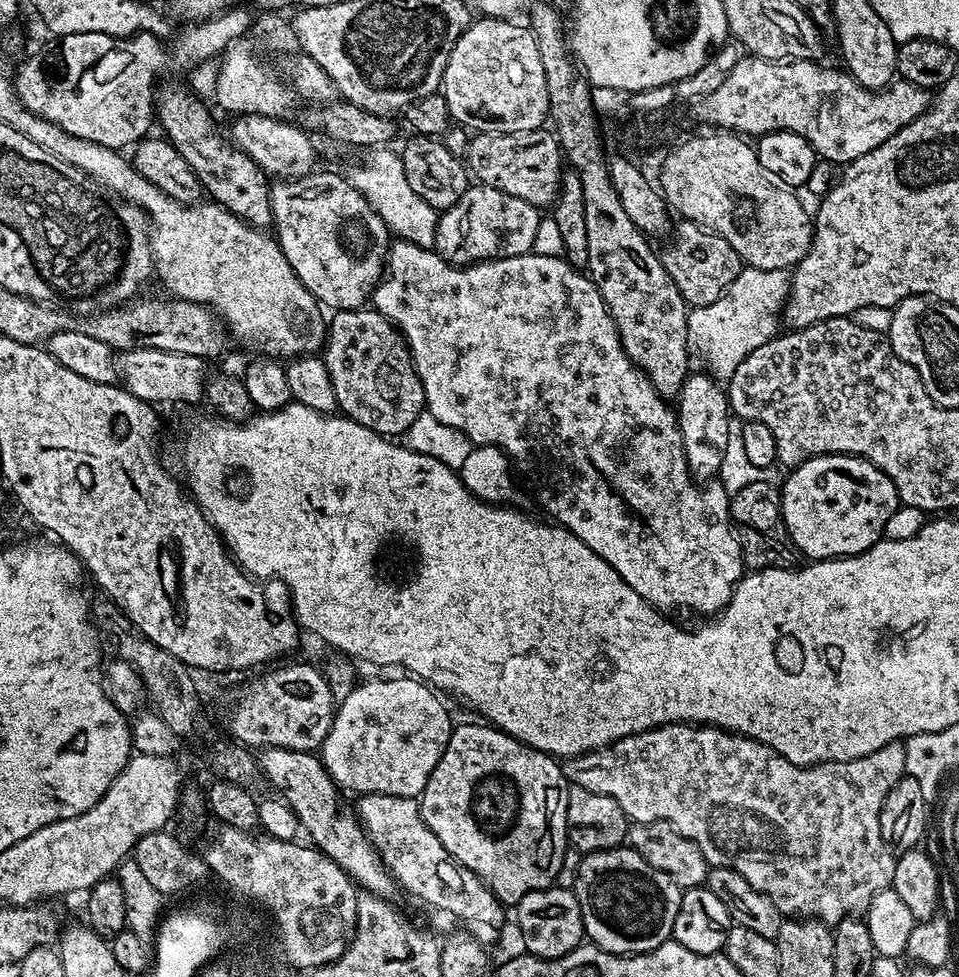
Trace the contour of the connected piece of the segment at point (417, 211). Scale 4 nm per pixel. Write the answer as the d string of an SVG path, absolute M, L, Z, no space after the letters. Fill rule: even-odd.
M380 150L369 155L372 157L369 158L367 164L350 169L349 172L346 172L346 178L365 194L372 194L377 187L377 196L369 195L368 201L372 209L382 218L382 222L393 237L410 242L414 246L435 249L437 209L432 208L430 202L418 198L418 194L414 194L410 181L406 179L403 159L397 153L395 156L394 153L388 151L392 150ZM380 176L388 177L380 184Z

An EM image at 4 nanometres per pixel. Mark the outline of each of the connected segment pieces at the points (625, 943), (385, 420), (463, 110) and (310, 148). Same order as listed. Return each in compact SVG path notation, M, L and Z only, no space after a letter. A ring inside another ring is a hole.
M621 846L587 853L577 870L574 891L578 906L582 910L584 935L597 948L614 952L617 956L627 956L637 952L649 952L672 939L674 918L678 918L682 890L674 882L674 878L670 878L670 874L654 870L654 866L650 866L650 862L646 862L646 858L642 858L632 848Z
M371 306L336 312L333 317L322 359L334 382L337 409L380 436L403 437L426 405L422 382L400 329Z
M484 16L473 19L468 29L460 35L450 58L446 62L442 95L446 98L448 115L457 125L473 133L492 132L516 134L519 131L540 130L549 119L546 73L538 55L538 42L531 27L512 24L511 19Z
M256 112L237 115L233 120L236 121L232 124L232 136L230 132L231 143L246 153L270 178L301 180L317 171L316 148L303 127L287 124L284 118L259 116Z

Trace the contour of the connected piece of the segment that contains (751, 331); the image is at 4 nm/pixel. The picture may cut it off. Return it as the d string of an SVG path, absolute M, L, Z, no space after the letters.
M744 267L734 278L728 291L717 295L715 298L693 307L688 313L688 347L704 359L703 367L717 380L726 382L742 366L748 356L755 356L756 351L766 342L770 342L782 328L784 303L788 300L788 291L792 289L791 275L785 270L758 270L757 268Z

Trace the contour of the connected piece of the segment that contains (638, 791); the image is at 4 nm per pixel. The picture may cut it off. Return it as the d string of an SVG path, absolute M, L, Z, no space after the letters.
M664 724L661 728L651 728L645 732L639 732L633 736L627 736L622 740L616 740L609 744L606 748L601 748L595 752L586 752L582 756L569 759L566 764L566 775L573 785L577 788L585 788L594 794L606 794L606 798L614 798L614 802L618 802L618 806L622 806L622 810L628 815L629 821L645 824L646 822L666 822L674 830L678 830L678 834L682 834L682 838L690 838L690 842L694 842L694 846L698 846L698 850L702 850L702 854L706 858L706 862L712 868L729 868L738 874L742 874L742 878L746 878L746 882L750 882L750 886L754 886L754 890L758 890L762 894L766 894L766 898L770 898L770 902L774 902L774 906L778 906L781 917L784 918L803 918L806 920L820 920L829 926L835 926L849 918L859 917L861 914L867 913L870 902L874 898L874 894L878 894L882 890L892 887L892 879L894 878L894 866L896 865L896 856L893 849L882 838L882 826L880 825L880 815L882 814L882 804L886 802L886 794L890 794L890 790L894 790L896 783L906 774L906 750L904 744L897 742L882 746L882 750L874 750L874 754L870 754L866 758L854 758L846 762L826 762L825 764L811 764L808 768L798 766L794 762L786 762L786 758L782 758L782 754L778 754L770 746L766 746L762 742L752 740L749 736L737 736L734 732L726 732L722 728L715 726L697 726L695 724Z

